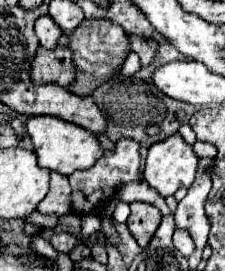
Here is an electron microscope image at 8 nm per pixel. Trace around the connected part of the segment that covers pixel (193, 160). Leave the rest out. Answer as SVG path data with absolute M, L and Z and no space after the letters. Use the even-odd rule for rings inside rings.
M173 134L149 148L143 176L151 188L155 188L163 198L167 198L167 196L175 194L179 188L189 188L193 184L195 172L197 172L197 162L199 162L199 158L195 156L193 148L189 144L185 144L185 140L179 134Z

